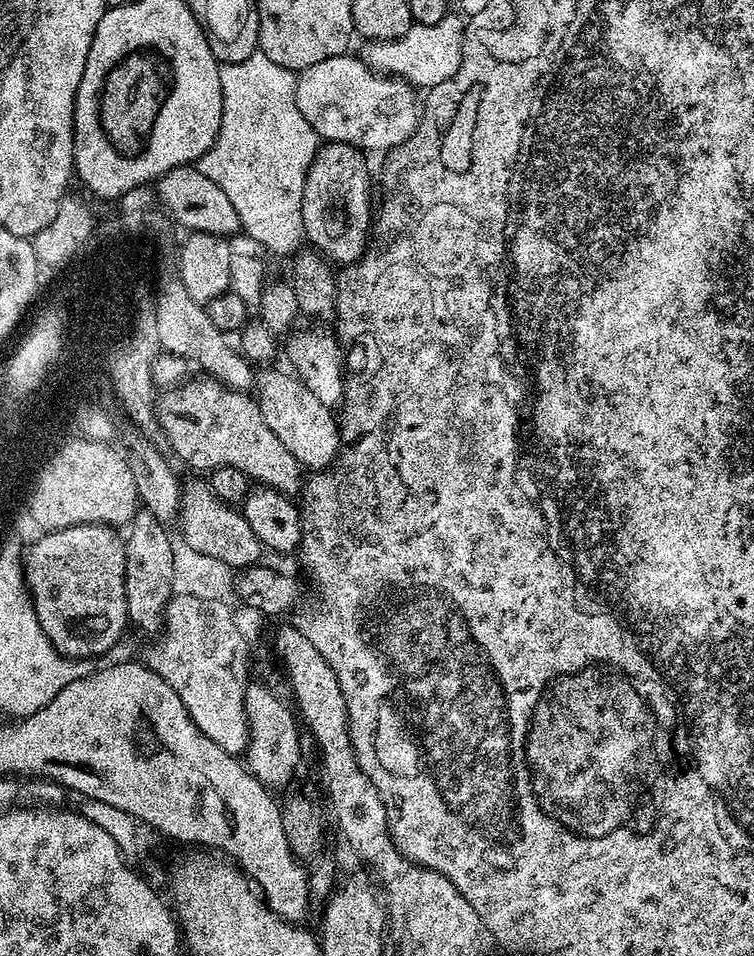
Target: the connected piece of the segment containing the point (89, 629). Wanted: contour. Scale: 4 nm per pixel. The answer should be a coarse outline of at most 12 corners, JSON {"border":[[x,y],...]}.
{"border":[[115,527],[45,531],[23,553],[34,614],[72,661],[129,627]]}

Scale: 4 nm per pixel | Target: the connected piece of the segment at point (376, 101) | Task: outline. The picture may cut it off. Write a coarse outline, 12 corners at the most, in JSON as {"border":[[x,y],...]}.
{"border":[[352,54],[297,75],[324,142],[384,154],[420,121],[417,89]]}

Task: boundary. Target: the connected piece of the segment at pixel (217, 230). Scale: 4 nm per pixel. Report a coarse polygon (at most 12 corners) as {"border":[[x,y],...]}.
{"border":[[196,166],[155,181],[163,211],[188,232],[241,231],[225,191]]}

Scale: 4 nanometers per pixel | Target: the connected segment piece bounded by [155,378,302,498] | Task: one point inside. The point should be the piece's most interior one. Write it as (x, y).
(209, 425)

